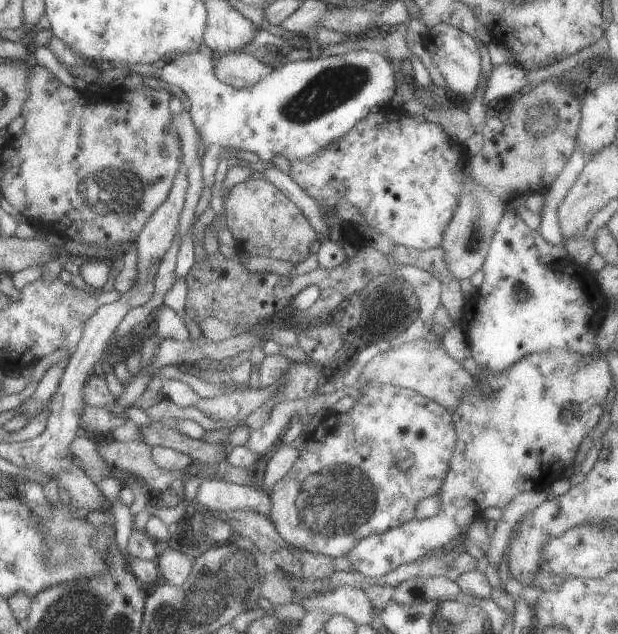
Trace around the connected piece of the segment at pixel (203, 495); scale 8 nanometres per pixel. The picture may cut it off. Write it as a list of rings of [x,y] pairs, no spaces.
[[[203,476],[203,481],[196,490],[193,502],[205,506],[211,512],[231,512],[231,510],[253,510],[269,519],[271,501],[268,495],[253,486],[237,485],[222,479],[209,479]]]

